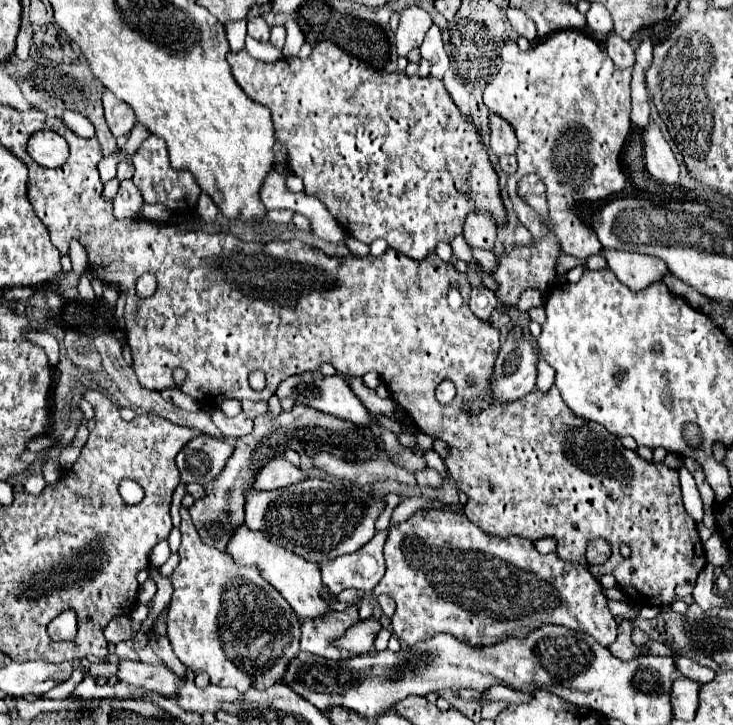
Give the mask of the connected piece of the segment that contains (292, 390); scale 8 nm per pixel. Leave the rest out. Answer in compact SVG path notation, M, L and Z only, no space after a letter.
M320 371L292 375L292 377L284 379L284 381L278 385L276 395L278 395L280 399L290 397L290 399L294 399L296 403L308 405L308 407L312 407L312 409L318 409L318 411L330 413L330 415L340 417L340 419L346 419L346 421L352 421L354 425L368 425L368 421L370 421L370 413L368 413L368 409L366 409L366 407L360 403L360 399L350 391L350 387L348 387L348 383L344 381L342 375L322 377Z

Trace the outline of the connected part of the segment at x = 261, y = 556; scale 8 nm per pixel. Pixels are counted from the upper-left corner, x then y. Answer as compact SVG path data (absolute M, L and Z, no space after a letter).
M240 525L234 529L232 537L228 539L226 545L228 555L232 555L232 559L246 567L246 565L254 565L258 567L260 575L280 591L280 595L292 605L292 609L296 611L296 615L300 619L308 619L308 617L320 617L324 613L328 613L328 605L320 599L318 589L322 585L320 579L320 569L316 563L308 563L302 557L296 557L296 553L286 551L280 545L272 545L272 541L268 541L268 537L264 537L264 533L252 531L246 525Z

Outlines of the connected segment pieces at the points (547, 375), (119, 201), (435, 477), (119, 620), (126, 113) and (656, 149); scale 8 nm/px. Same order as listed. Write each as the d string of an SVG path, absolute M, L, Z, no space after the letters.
M540 357L540 361L538 361L538 391L546 393L552 385L554 385L554 369Z
M132 179L122 181L120 189L118 189L116 197L114 197L114 217L116 219L138 217L142 205L144 205L142 193L140 193L140 189L136 189Z
M426 467L424 471L416 473L416 481L418 481L420 487L440 487L444 479L442 479L442 475L436 469Z
M122 615L122 617L114 617L106 629L104 629L104 635L106 635L106 641L116 645L120 641L128 641L132 639L134 631L132 631L132 619L130 615Z
M104 91L104 117L106 117L106 123L112 131L114 137L120 137L120 135L128 135L130 129L136 125L136 117L134 117L134 111L130 105L126 105L124 101L116 99L112 91Z
M650 121L648 127L644 127L642 143L644 143L644 163L646 163L648 173L666 185L676 185L678 161L668 141L664 139L660 127L654 121Z

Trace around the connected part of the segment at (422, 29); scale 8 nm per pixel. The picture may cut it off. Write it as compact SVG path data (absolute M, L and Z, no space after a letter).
M412 5L412 7L404 9L400 13L400 25L398 25L398 31L396 31L398 55L406 57L408 51L412 51L414 47L420 47L430 25L432 25L432 19L422 7Z

